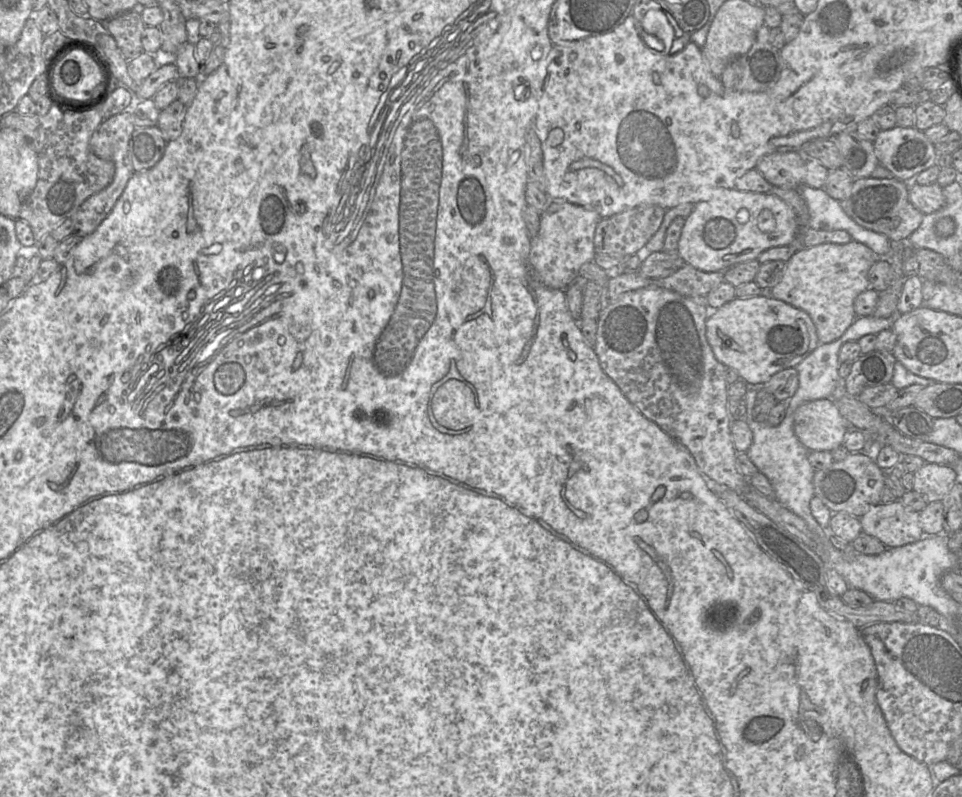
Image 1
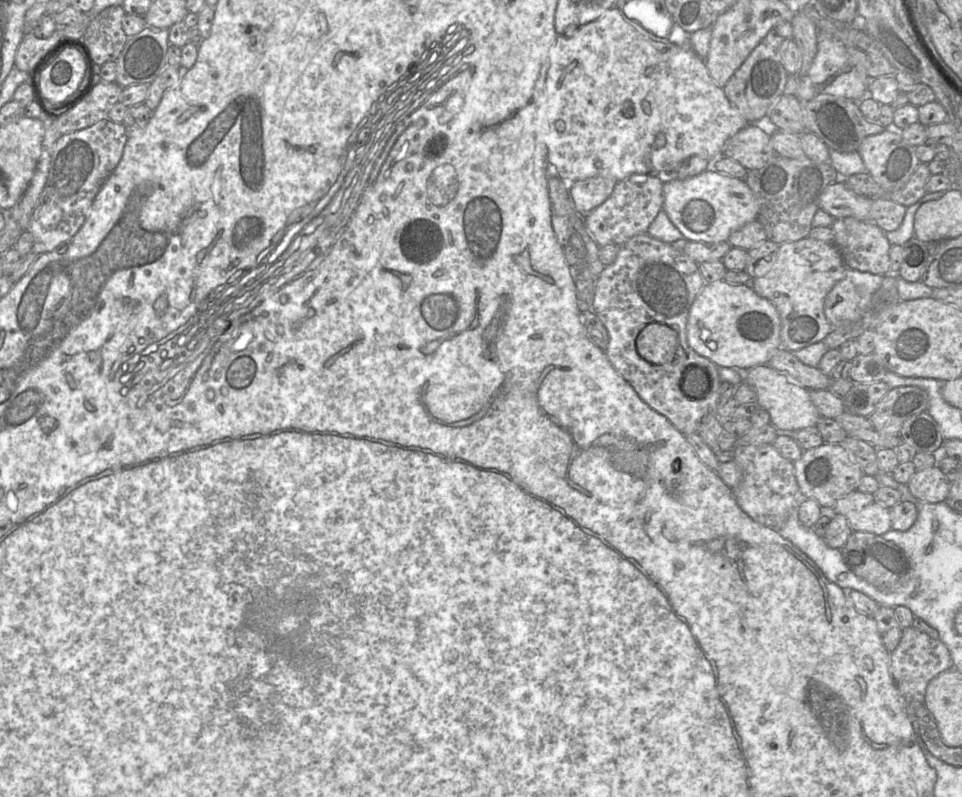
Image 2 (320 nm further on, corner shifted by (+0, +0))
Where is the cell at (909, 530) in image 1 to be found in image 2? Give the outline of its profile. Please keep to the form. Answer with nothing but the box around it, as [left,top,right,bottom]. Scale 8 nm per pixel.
[832,489,892,536]

